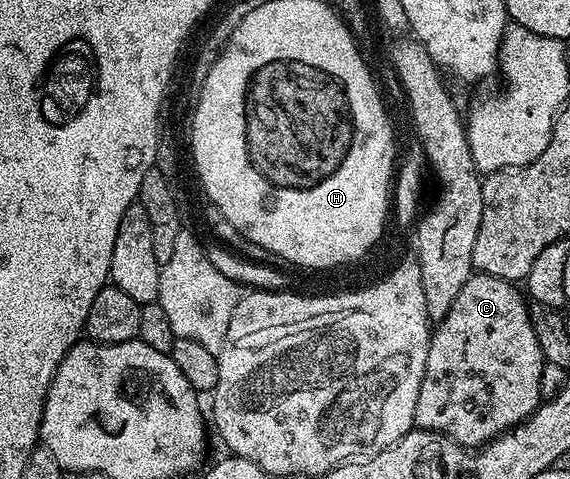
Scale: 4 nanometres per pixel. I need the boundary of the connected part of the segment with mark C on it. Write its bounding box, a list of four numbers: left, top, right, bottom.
[413,272,546,450]

